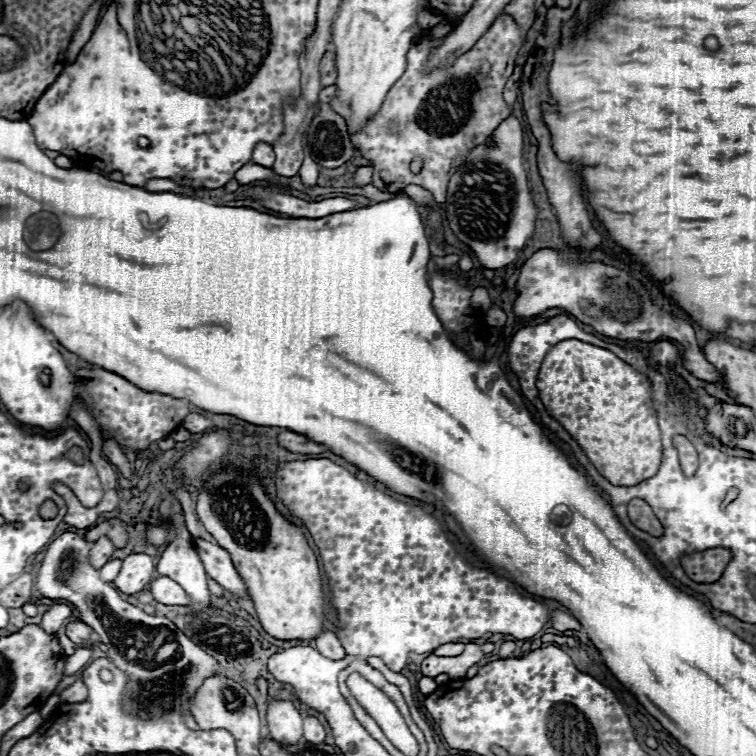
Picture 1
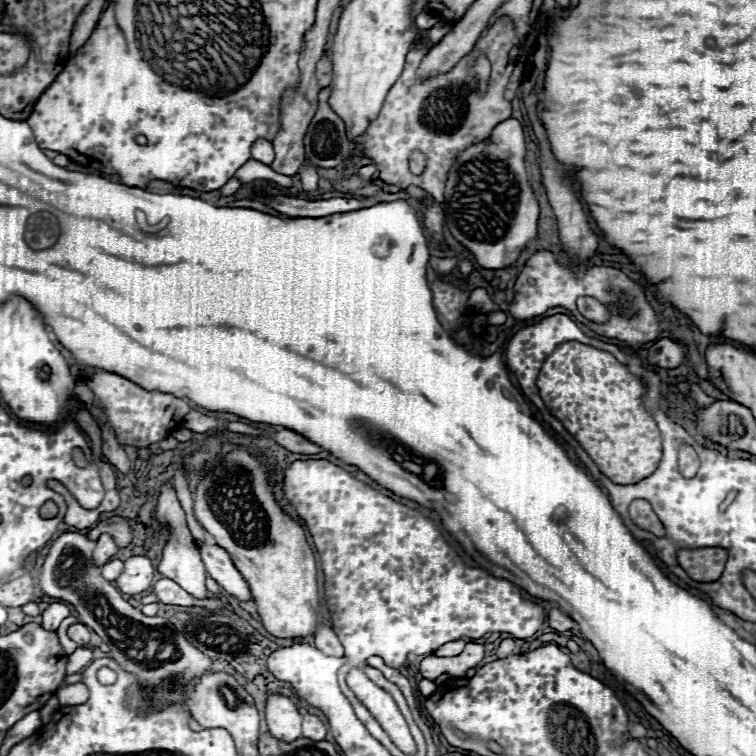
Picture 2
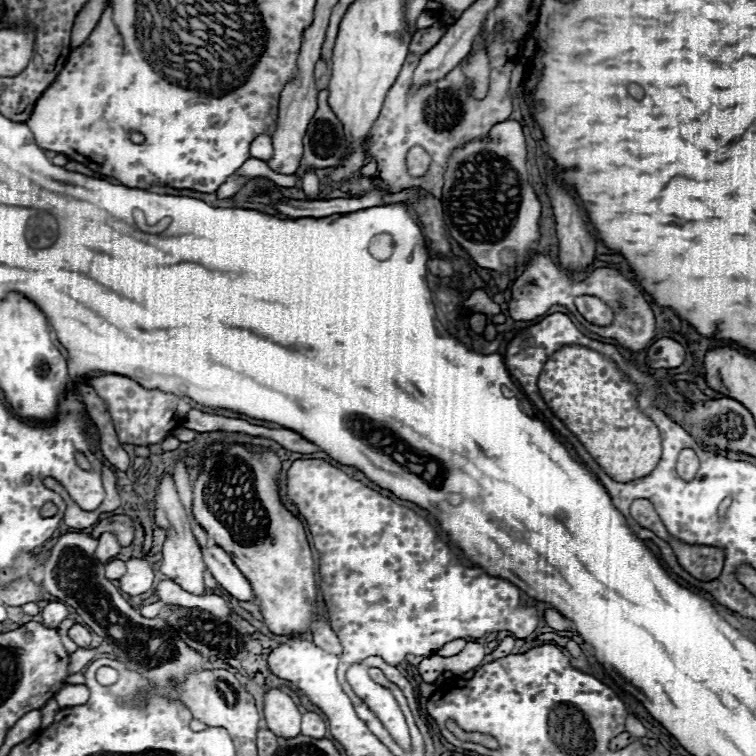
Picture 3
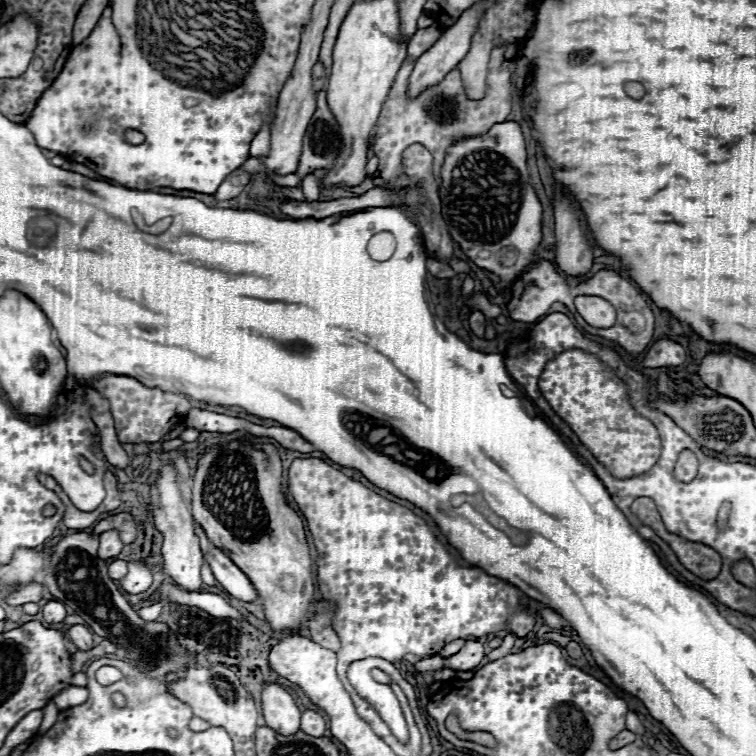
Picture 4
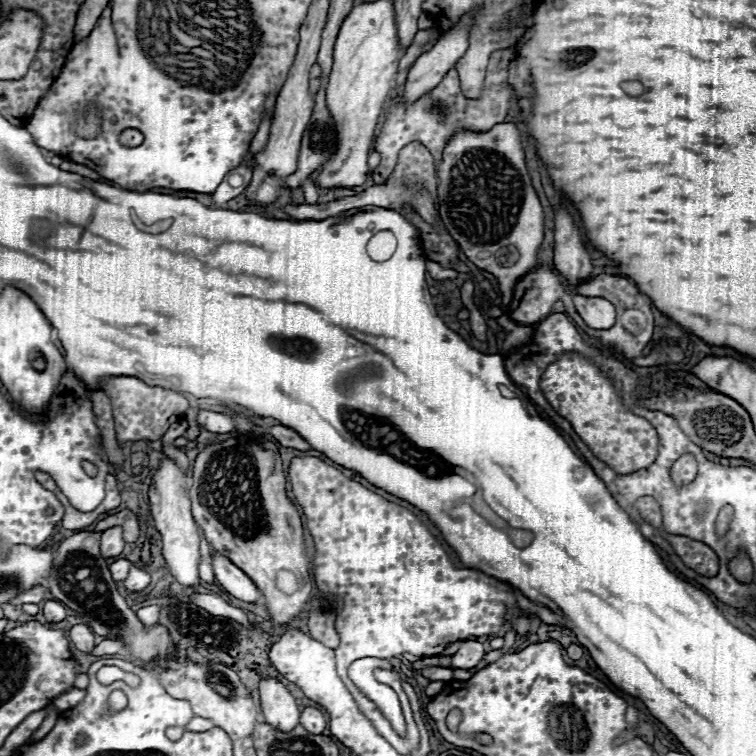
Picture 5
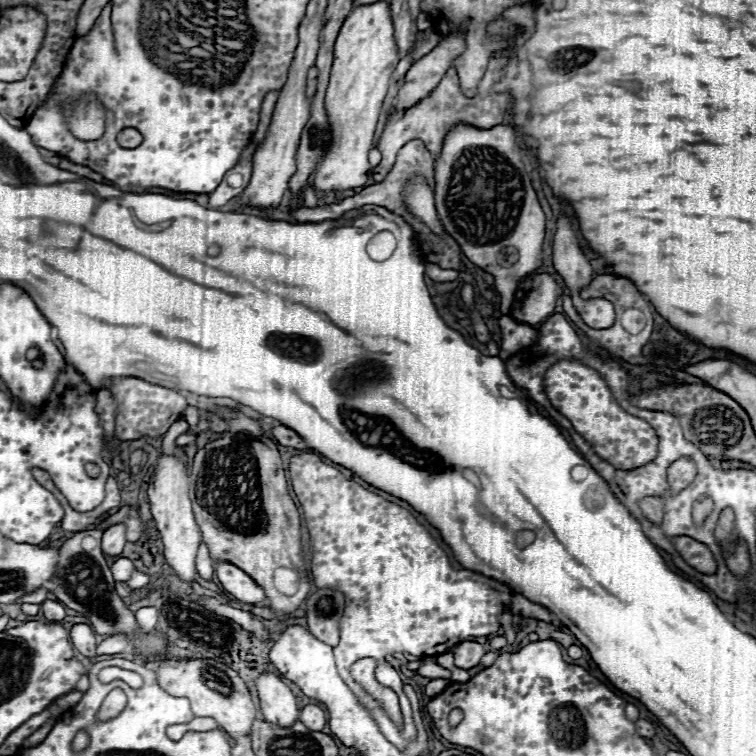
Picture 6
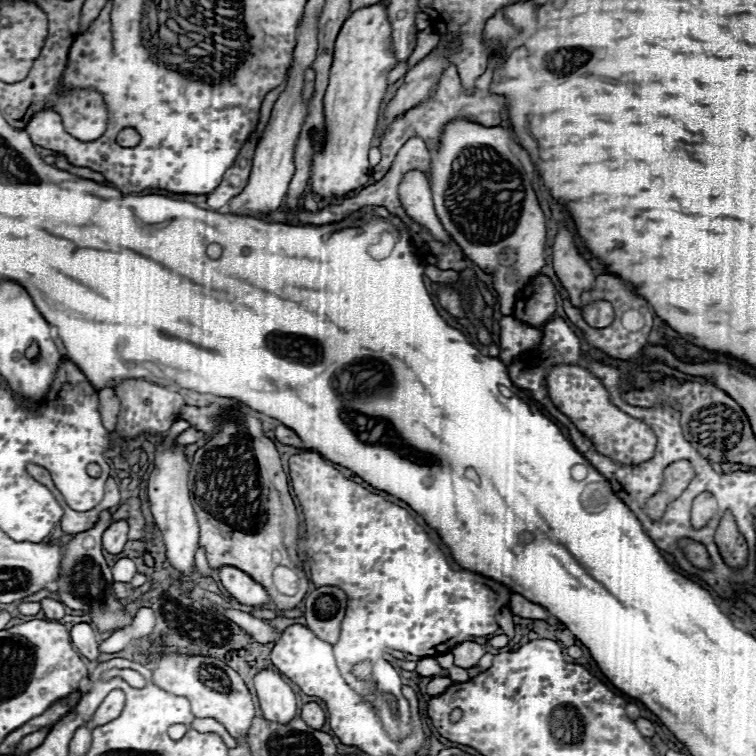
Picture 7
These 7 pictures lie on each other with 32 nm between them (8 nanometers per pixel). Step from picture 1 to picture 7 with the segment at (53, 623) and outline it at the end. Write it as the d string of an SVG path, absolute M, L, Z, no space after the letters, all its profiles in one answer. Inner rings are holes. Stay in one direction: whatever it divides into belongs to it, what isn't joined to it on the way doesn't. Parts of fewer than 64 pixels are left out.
M44 598L44 600L40 600L40 606L42 606L48 620L60 620L64 616L64 604L60 600Z

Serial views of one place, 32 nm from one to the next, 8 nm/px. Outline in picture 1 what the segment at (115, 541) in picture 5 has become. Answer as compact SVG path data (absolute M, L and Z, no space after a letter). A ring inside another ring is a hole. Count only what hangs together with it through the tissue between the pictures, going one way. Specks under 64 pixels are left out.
M102 536L102 538L94 544L94 548L92 548L92 552L90 552L90 562L92 562L92 566L102 568L102 566L110 560L110 556L112 556L114 550L116 550L116 548L114 548L114 544L110 542L110 538Z

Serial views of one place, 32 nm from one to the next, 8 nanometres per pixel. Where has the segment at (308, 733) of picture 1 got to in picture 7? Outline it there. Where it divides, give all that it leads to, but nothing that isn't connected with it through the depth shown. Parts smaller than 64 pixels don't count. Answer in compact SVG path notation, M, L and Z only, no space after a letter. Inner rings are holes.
M308 702L302 706L300 718L304 718L304 722L308 722L308 726L312 726L314 730L318 730L324 724L324 710L316 704L316 702Z

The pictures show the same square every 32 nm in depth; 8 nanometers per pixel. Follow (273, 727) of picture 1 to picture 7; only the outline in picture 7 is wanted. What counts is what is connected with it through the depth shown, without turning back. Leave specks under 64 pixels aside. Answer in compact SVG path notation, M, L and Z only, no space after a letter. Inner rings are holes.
M260 670L254 676L254 688L264 718L270 722L290 722L296 716L296 694L274 670Z

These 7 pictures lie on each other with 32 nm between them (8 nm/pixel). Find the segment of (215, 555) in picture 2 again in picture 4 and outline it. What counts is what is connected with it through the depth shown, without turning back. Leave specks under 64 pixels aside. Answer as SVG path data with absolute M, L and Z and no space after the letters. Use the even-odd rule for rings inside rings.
M210 548L206 560L208 560L218 584L228 594L232 594L234 598L238 598L242 602L254 602L258 598L258 592L252 586L252 582L248 580L248 576L224 552Z

